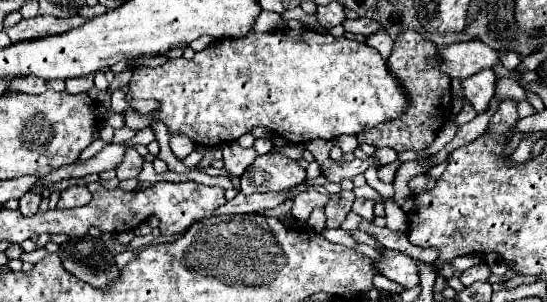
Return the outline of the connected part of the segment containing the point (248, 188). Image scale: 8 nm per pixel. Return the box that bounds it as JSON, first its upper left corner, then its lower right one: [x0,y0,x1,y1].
[240,153,306,195]

